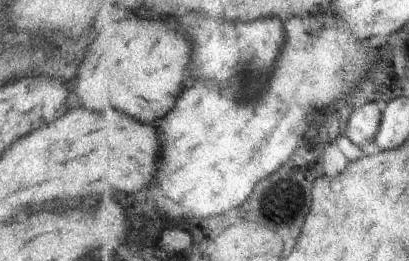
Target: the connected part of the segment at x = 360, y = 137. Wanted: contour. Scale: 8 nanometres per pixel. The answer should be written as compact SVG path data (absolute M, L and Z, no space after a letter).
M370 102L363 107L356 106L346 126L346 135L362 150L370 152L370 148L376 148L378 144L378 134L382 128L383 118L384 115L378 103Z

